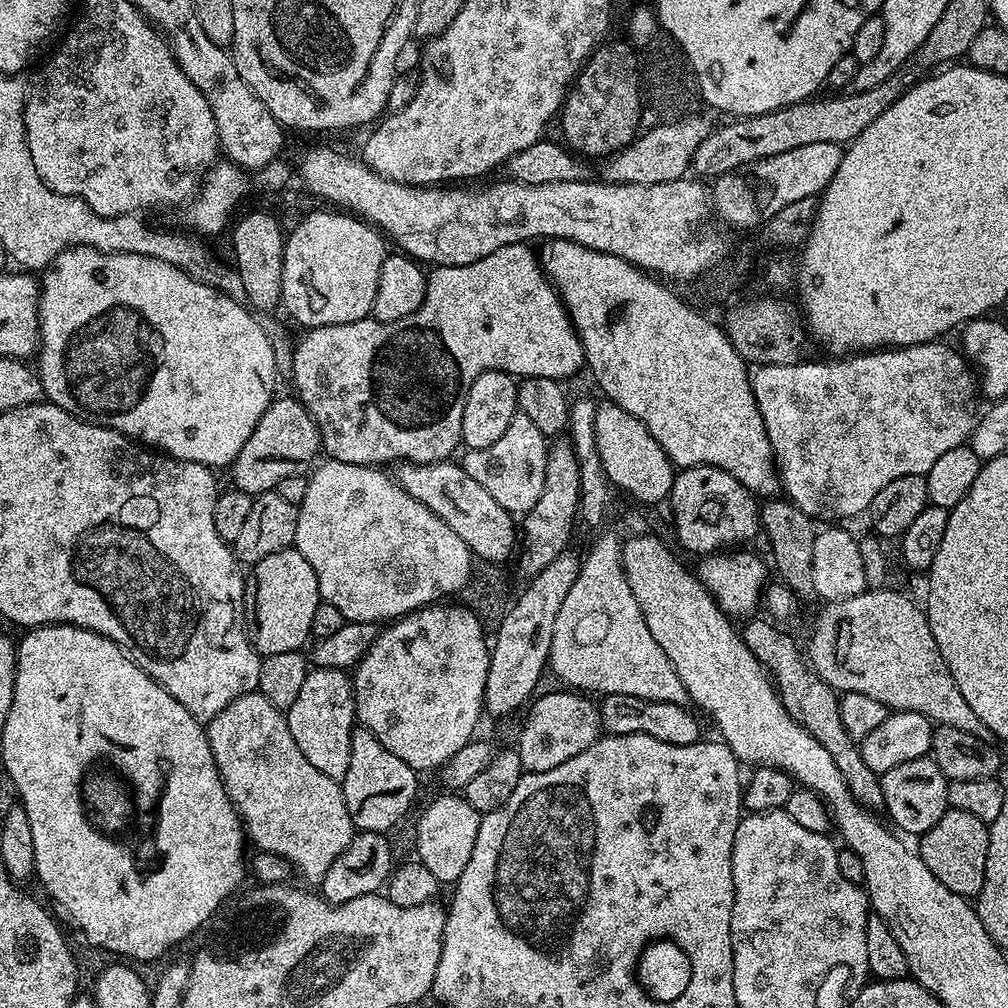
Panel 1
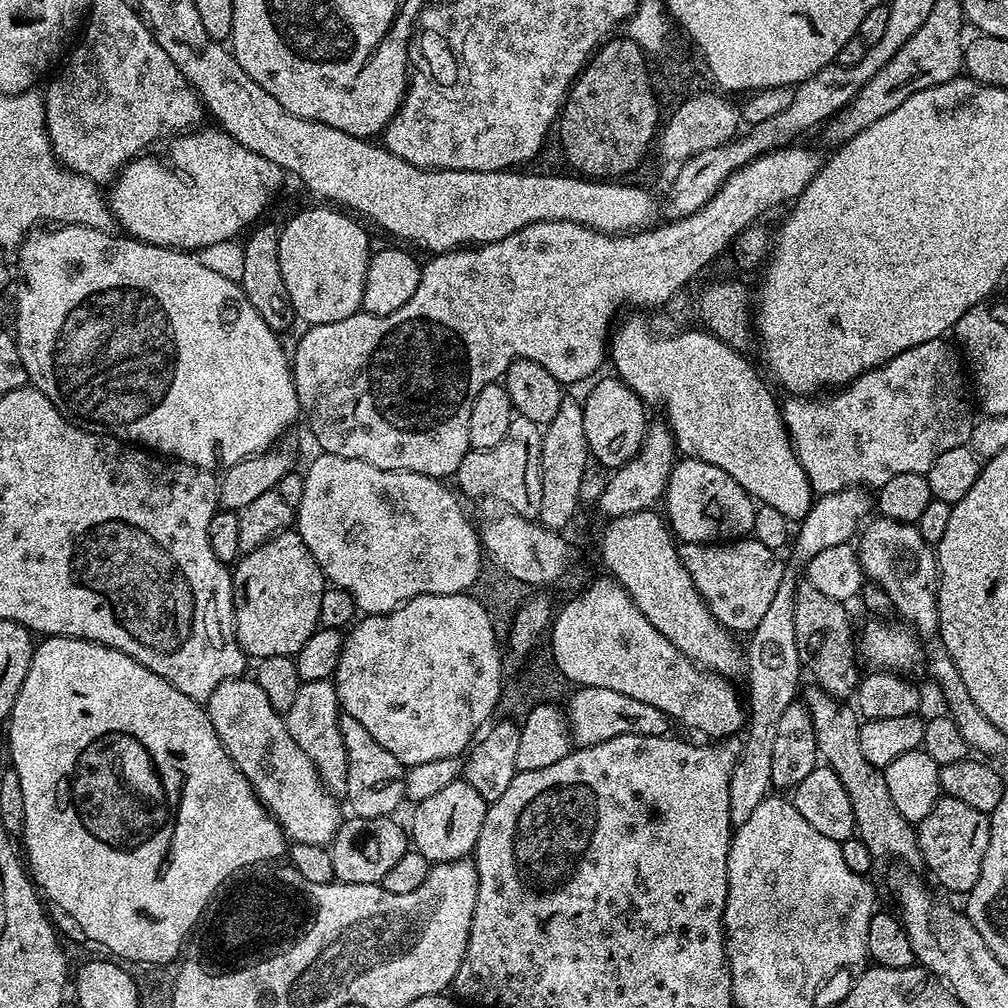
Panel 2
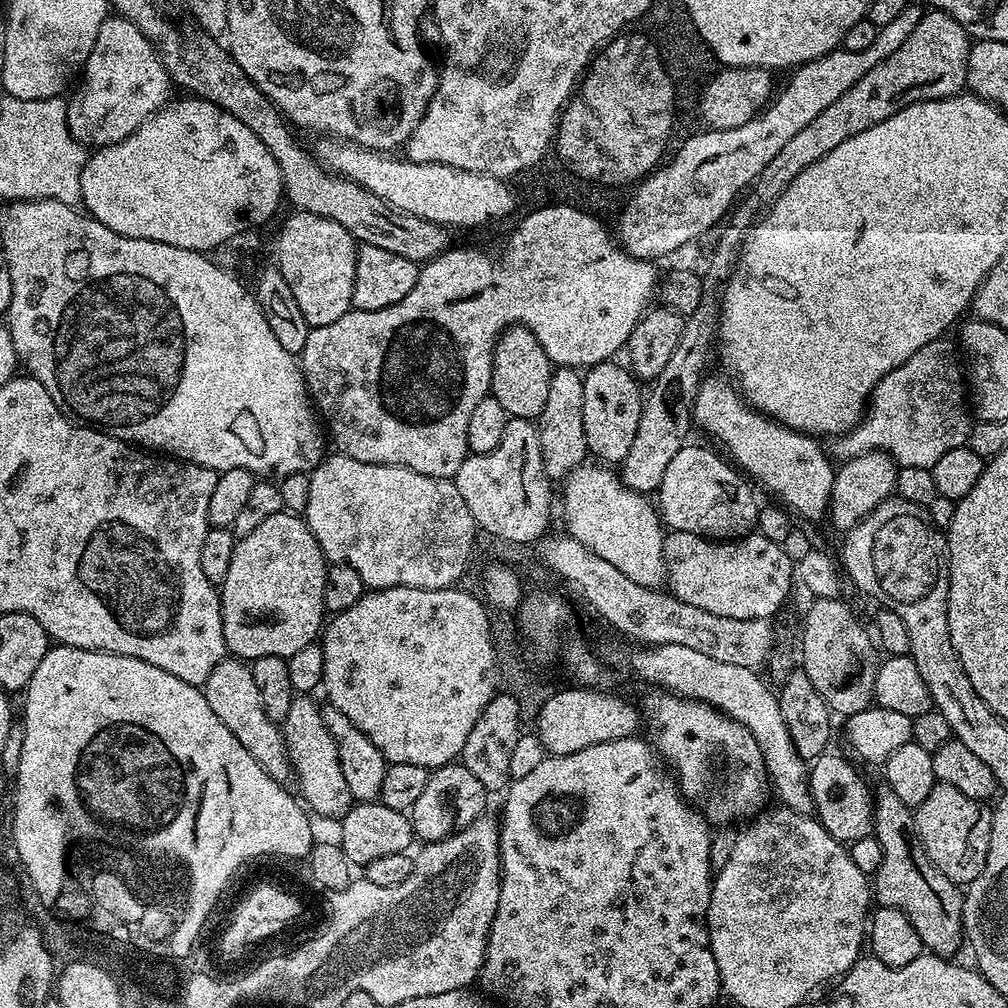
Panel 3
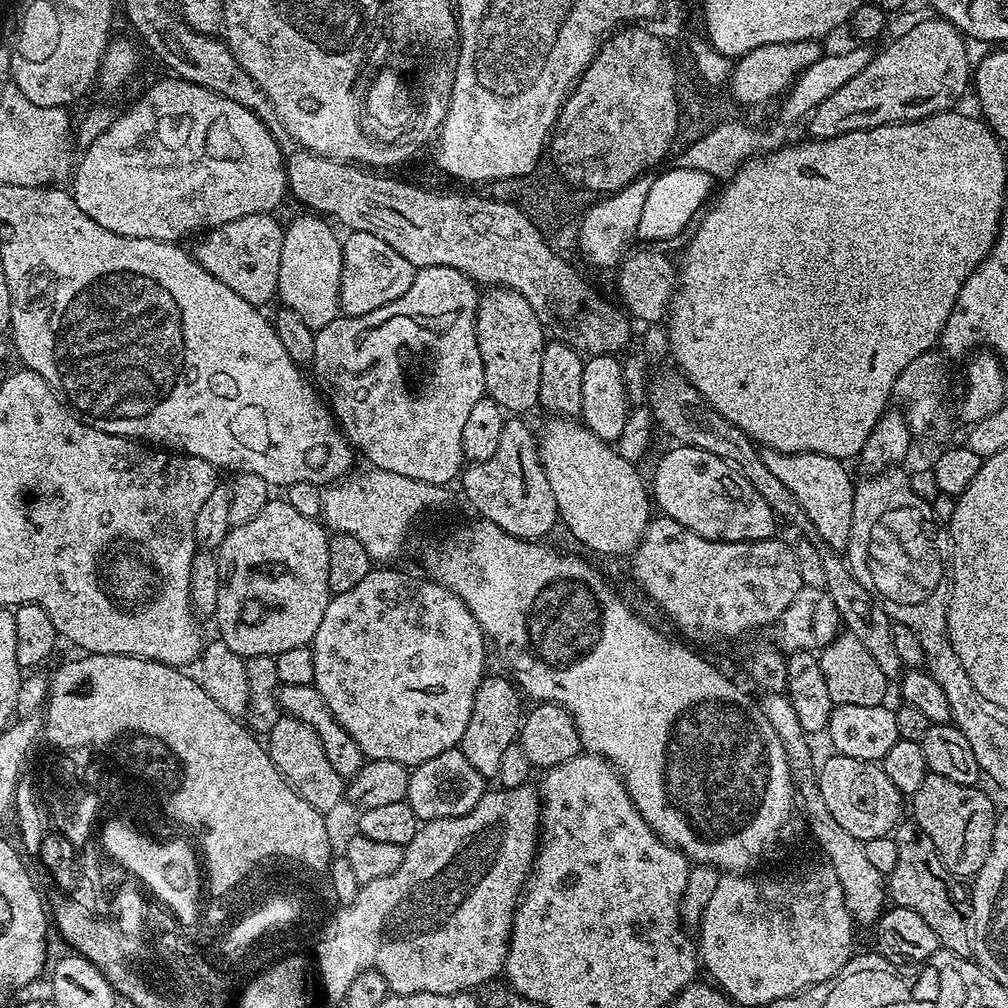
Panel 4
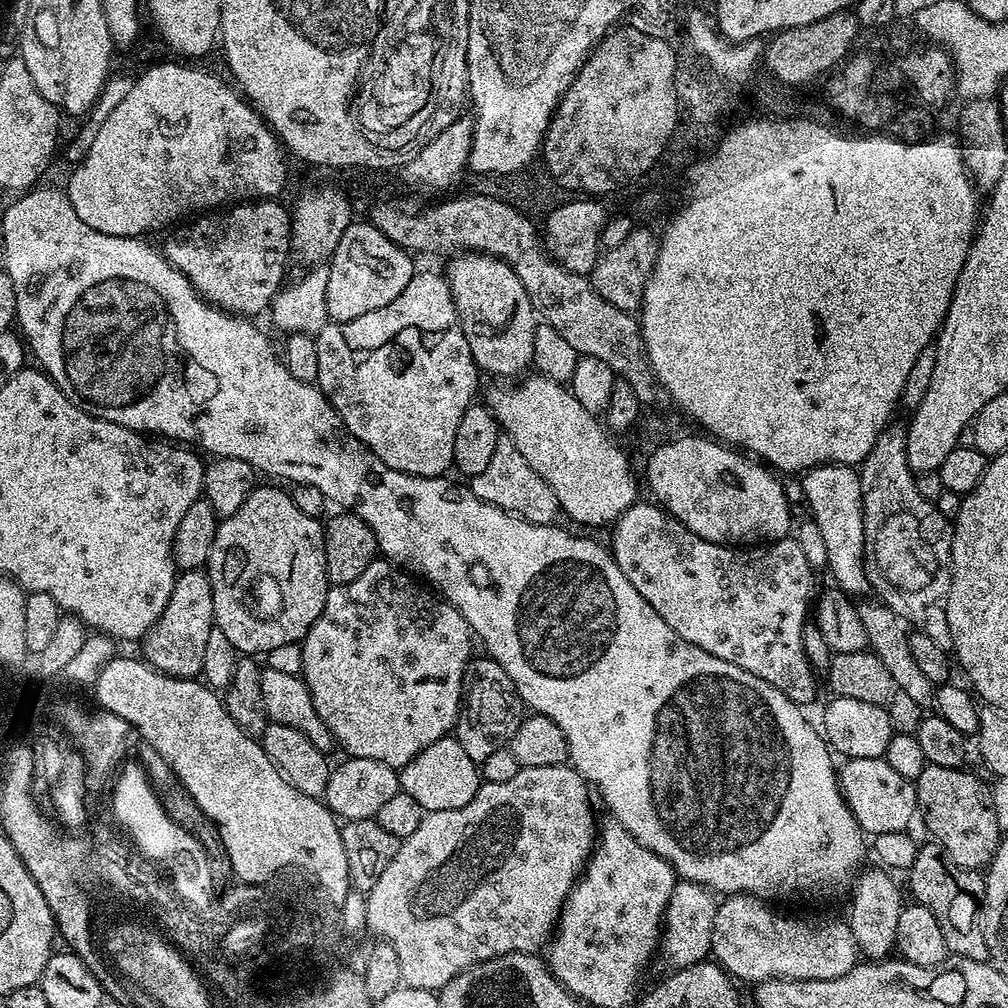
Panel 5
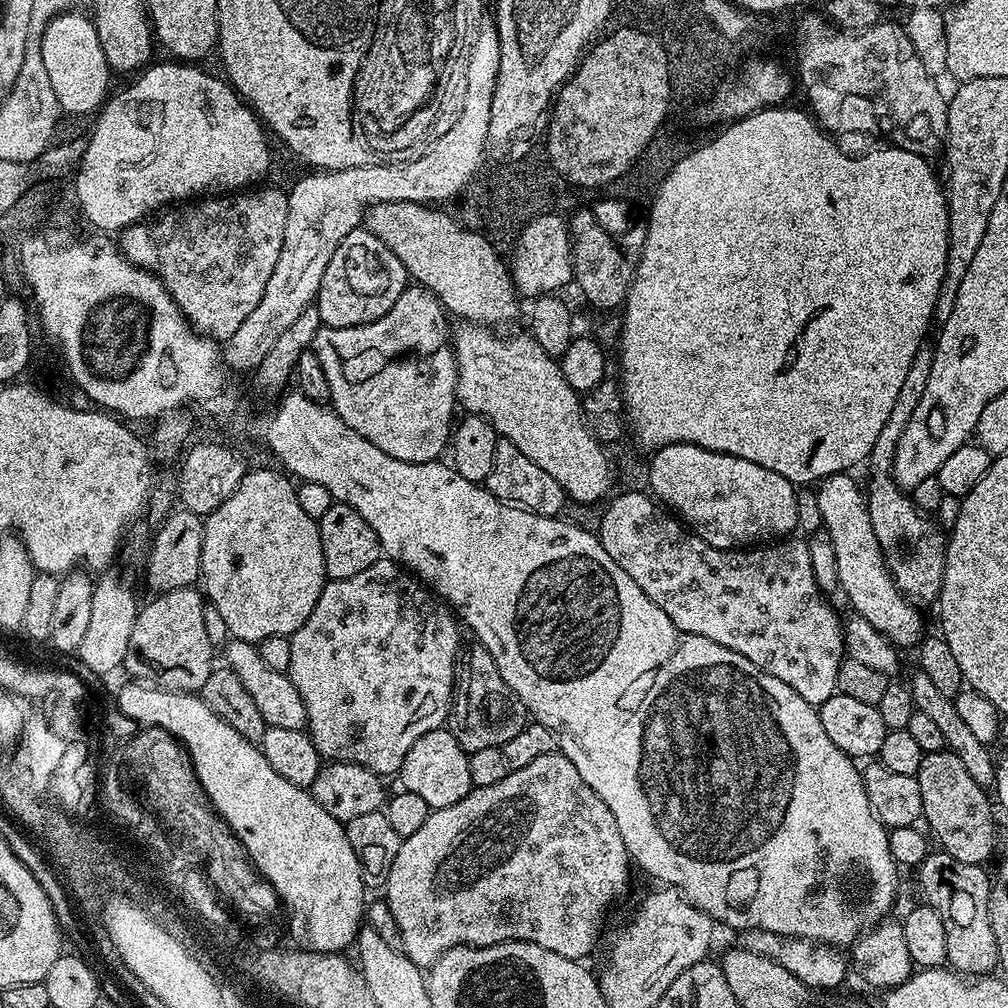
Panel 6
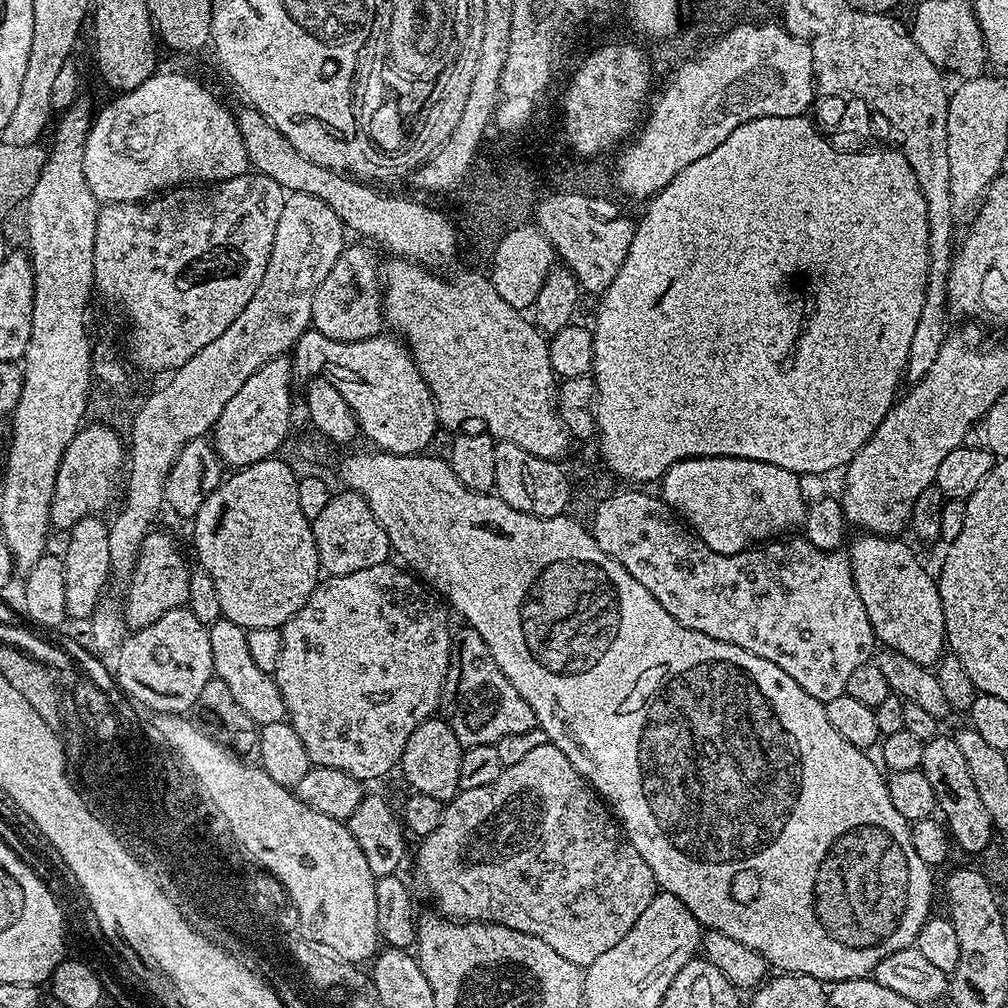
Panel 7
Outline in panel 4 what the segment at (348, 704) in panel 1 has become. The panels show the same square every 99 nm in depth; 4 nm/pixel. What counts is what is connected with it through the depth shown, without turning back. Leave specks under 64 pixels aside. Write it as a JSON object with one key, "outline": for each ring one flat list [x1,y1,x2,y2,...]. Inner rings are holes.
{"outline":[[287,714,280,715,274,730,266,734,266,747,274,766,292,787,294,794,302,798,302,802,310,802,310,806,314,806,314,810,322,814,334,811,340,800,342,804,346,796,346,781,336,773,334,766,330,766,318,734,314,734,314,730,306,726,306,722]]}

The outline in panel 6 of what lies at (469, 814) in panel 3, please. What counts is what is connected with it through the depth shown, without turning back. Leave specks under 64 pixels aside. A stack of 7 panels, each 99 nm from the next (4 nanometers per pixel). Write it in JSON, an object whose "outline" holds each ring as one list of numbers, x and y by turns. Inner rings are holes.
{"outline":[[447,727,430,730,430,734,422,734,422,738,406,750,406,758,398,773,399,787,410,794,418,794,418,798,427,802,429,809,454,806,454,802,462,802,462,798,473,790,468,758,469,753,462,750,458,738,454,738]]}

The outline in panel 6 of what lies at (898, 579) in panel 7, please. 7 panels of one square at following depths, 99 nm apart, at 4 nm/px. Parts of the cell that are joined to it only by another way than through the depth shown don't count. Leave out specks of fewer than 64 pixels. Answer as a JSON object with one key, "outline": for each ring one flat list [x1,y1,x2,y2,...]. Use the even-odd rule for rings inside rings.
{"outline":[[839,472,819,481,816,497,820,523,823,531,830,534,830,546,834,546,838,561,840,592,852,603,851,611,866,618,866,622,870,622,870,626,874,626,874,630,882,633,897,649,919,645,926,632,924,620,916,609,919,607,901,592,884,565,878,538,874,538,874,526,870,526,865,489,856,485,852,474]]}

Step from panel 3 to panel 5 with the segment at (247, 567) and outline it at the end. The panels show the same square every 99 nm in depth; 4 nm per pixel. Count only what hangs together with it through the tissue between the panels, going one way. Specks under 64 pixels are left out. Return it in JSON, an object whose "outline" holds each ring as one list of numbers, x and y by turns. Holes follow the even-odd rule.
{"outline":[[257,486,246,502,234,510,234,514,223,517,217,523,206,571,210,578,210,590,214,594,215,627,230,638,230,646,234,646,237,653,256,658,259,652,261,655,278,646,300,644,310,626,314,626,322,614,330,587,324,524,317,517,302,514,287,491]]}

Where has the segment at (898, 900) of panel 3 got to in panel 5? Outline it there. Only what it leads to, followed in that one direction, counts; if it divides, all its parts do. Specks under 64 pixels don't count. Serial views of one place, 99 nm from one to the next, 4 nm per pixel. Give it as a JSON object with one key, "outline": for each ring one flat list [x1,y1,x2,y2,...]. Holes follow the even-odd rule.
{"outline":[[935,842,921,843,916,850,912,867,907,869,908,888,912,891,911,899,915,903,926,906,938,918,938,926,942,926,942,934,946,938,949,953,965,956,971,960,988,960,988,947,984,941,984,925,982,923,982,901,984,899,984,876,970,868,960,868,944,853,944,849]]}

